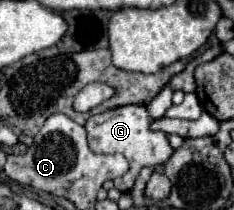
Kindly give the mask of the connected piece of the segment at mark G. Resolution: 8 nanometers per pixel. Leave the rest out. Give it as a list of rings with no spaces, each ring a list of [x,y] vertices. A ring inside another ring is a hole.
[[[120,106],[120,108],[106,110],[102,114],[92,114],[86,120],[84,126],[86,126],[86,132],[88,132],[88,144],[90,144],[90,148],[94,152],[98,152],[98,154],[120,152],[130,162],[128,174],[114,180],[114,186],[120,192],[128,192],[134,186],[134,180],[138,178],[138,172],[144,166],[164,164],[172,156],[172,152],[174,152],[174,148],[170,146],[166,134],[150,130],[150,116],[146,112],[146,106]]]

